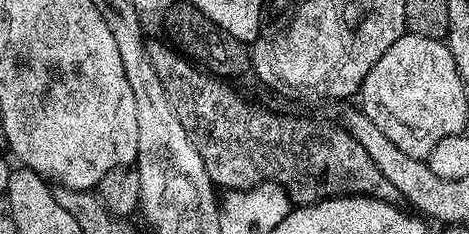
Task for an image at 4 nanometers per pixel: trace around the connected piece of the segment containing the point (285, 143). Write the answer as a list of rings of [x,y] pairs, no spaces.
[[[146,41],[147,54],[169,92],[175,95],[173,109],[180,116],[185,131],[192,137],[199,156],[203,156],[214,186],[229,190],[250,190],[262,182],[276,182],[283,184],[294,199],[301,198],[297,200],[305,204],[313,204],[326,198],[350,196],[383,198],[393,202],[400,199],[398,189],[383,176],[367,150],[355,136],[349,134],[345,126],[332,126],[331,123],[320,122],[317,118],[284,118],[283,115],[272,114],[269,110],[256,110],[229,87],[232,85],[228,81],[202,72],[172,45],[162,42]]]

